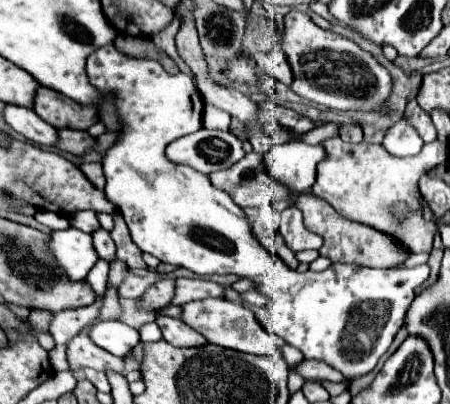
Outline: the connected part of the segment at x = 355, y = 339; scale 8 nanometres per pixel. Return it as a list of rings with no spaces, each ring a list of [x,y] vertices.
[[[105,45],[87,57],[87,75],[99,91],[113,91],[117,95],[117,111],[125,123],[121,139],[103,157],[103,171],[107,177],[105,197],[121,211],[133,243],[163,263],[185,267],[199,275],[233,273],[251,279],[255,291],[269,297],[269,305],[263,307],[263,319],[259,321],[273,335],[281,337],[287,345],[297,347],[305,359],[323,361],[337,369],[345,379],[357,379],[369,373],[377,365],[379,357],[389,349],[397,331],[403,327],[405,315],[415,299],[415,291],[427,283],[431,267],[423,263],[407,269],[371,269],[349,263],[333,263],[321,273],[299,273],[289,269],[281,259],[273,257],[261,241],[255,239],[245,211],[229,195],[225,195],[225,191],[217,189],[207,175],[165,159],[167,141],[175,141],[203,127],[203,99],[189,75],[169,75],[157,61],[125,57],[113,45]]]

